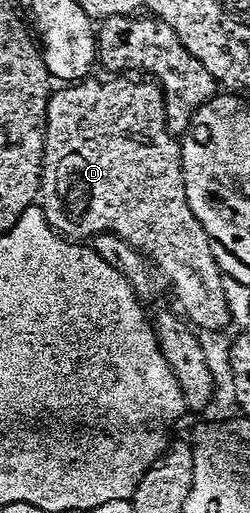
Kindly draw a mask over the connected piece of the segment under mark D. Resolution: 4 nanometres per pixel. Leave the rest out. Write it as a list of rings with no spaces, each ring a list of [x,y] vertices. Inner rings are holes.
[[[87,76],[82,81],[63,85],[61,87],[63,90],[55,89],[50,96],[50,103],[46,109],[46,139],[42,153],[42,185],[40,187],[40,205],[48,224],[58,234],[71,240],[90,240],[94,235],[104,233],[120,236],[128,244],[135,246],[140,253],[146,255],[157,269],[158,266],[162,269],[163,274],[170,281],[171,288],[174,289],[175,296],[178,297],[179,304],[182,305],[183,311],[181,310],[181,313],[188,319],[191,327],[197,328],[199,331],[224,329],[232,322],[230,305],[226,295],[227,279],[216,264],[216,256],[212,256],[212,244],[208,232],[204,232],[200,220],[196,220],[192,208],[188,208],[188,196],[182,175],[182,148],[179,139],[171,134],[170,129],[166,127],[166,98],[162,95],[162,87],[153,80],[141,82],[138,79],[141,77],[138,76],[94,77]]]

